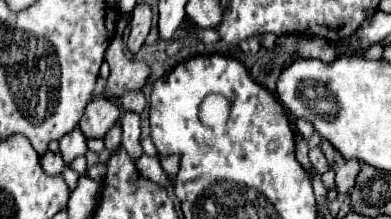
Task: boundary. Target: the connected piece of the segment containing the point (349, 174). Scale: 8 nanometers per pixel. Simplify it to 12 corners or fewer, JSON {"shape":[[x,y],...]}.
{"shape":[[322,140],[330,168],[336,172],[338,194],[348,194],[360,172],[360,162],[342,158]]}

